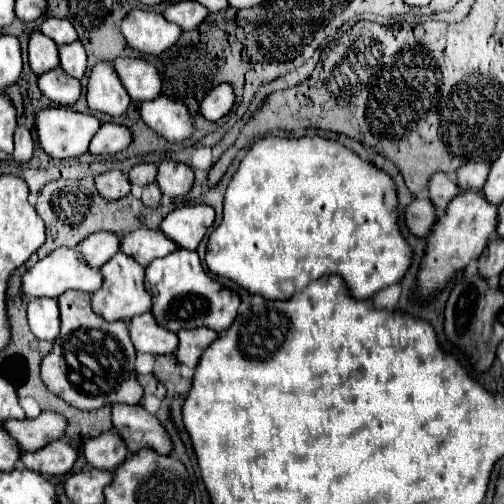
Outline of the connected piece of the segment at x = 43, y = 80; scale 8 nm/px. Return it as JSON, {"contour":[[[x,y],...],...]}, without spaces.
{"contour":[[[53,68],[41,74],[39,88],[59,106],[73,106],[81,98],[81,82],[73,76],[67,76],[63,68]]]}

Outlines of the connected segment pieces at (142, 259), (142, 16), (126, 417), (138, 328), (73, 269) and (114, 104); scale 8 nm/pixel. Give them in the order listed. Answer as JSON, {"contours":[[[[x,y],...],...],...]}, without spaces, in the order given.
{"contours":[[[[139,228],[137,232],[129,232],[123,236],[121,250],[133,256],[141,266],[149,266],[155,258],[175,252],[177,244],[173,240],[167,240],[167,236],[159,230]]],[[[139,8],[131,10],[125,16],[121,32],[131,48],[153,56],[171,48],[183,34],[183,30],[177,24],[169,22],[163,14]]],[[[113,404],[113,428],[127,442],[129,454],[133,454],[145,446],[151,446],[159,454],[171,454],[173,452],[173,442],[171,442],[169,432],[159,422],[159,418],[155,414],[149,414],[141,404]]],[[[151,312],[131,318],[131,340],[137,348],[137,352],[149,352],[149,354],[169,354],[175,352],[173,346],[179,344],[177,334],[169,332],[161,324],[157,324],[155,316]]],[[[59,246],[49,256],[39,260],[27,274],[23,276],[23,292],[27,296],[39,298],[39,296],[61,296],[65,290],[83,290],[93,294],[103,286],[103,274],[99,268],[89,268],[89,264],[83,260],[83,256],[77,252],[77,248]]],[[[99,62],[89,76],[87,104],[95,112],[107,112],[111,116],[121,116],[131,98],[125,92],[121,78],[117,76],[111,62]]]]}

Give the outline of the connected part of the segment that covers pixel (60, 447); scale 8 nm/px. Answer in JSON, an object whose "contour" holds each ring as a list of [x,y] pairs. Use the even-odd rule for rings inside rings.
{"contour":[[[53,440],[45,448],[37,452],[25,452],[21,456],[21,464],[29,470],[41,472],[45,476],[61,476],[67,474],[77,460],[77,452],[65,440]]]}

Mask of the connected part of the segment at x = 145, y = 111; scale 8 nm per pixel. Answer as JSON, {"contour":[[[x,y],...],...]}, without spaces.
{"contour":[[[159,96],[155,100],[143,102],[141,118],[151,130],[161,134],[169,142],[183,142],[191,138],[195,130],[193,114],[189,112],[187,104],[169,96]]]}

